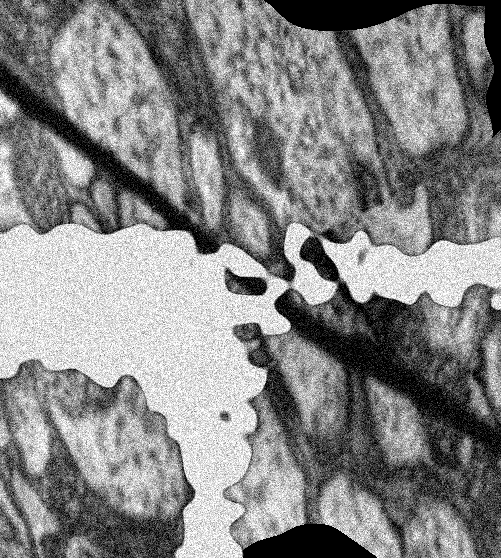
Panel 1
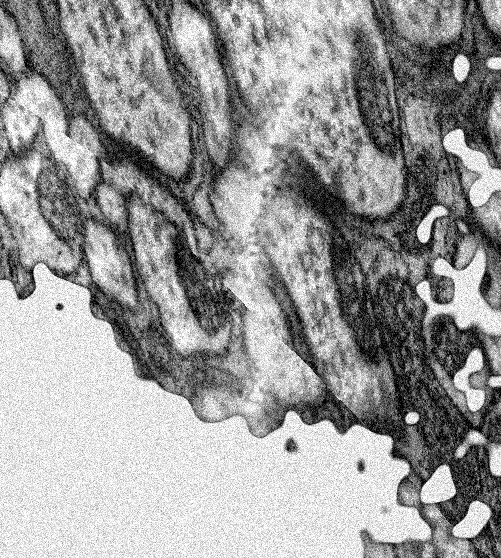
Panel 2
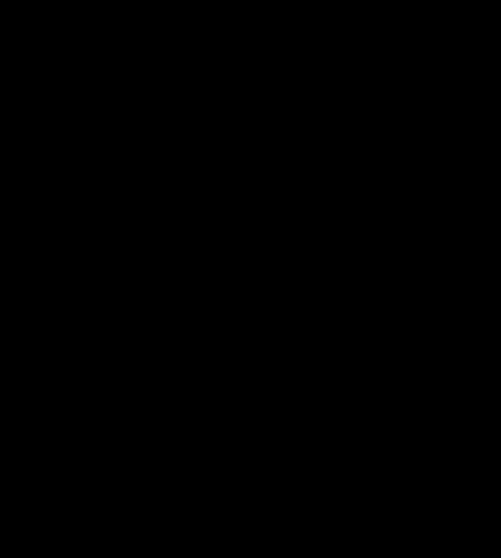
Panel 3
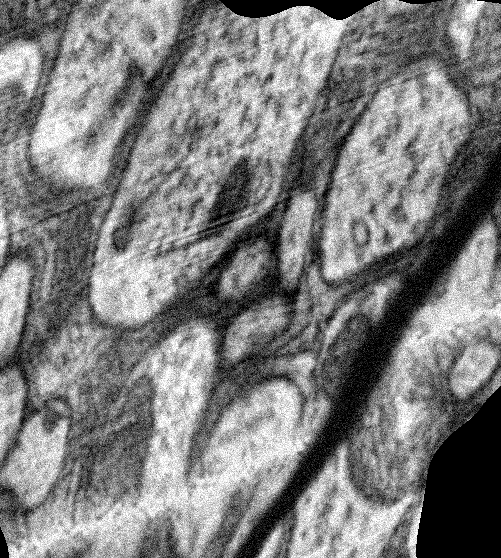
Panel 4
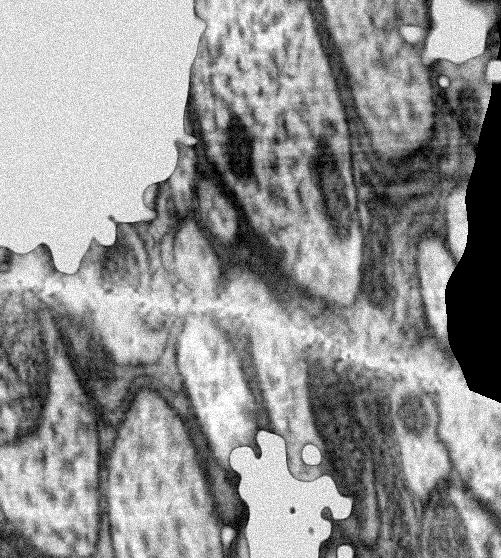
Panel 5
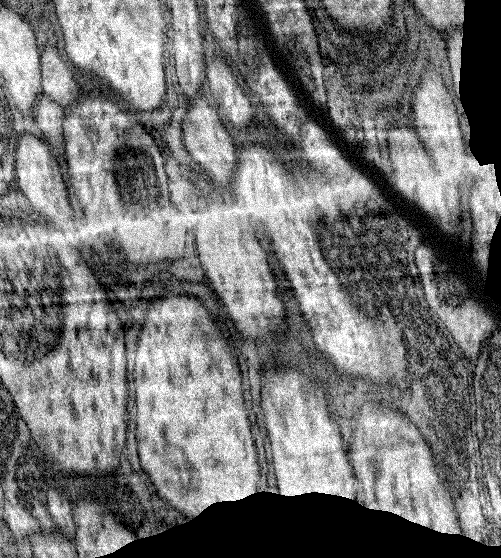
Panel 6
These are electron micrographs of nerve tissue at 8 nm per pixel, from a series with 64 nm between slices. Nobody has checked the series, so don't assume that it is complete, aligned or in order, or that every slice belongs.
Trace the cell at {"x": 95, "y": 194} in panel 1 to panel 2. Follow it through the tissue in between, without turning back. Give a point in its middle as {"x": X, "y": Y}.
{"x": 114, "y": 204}

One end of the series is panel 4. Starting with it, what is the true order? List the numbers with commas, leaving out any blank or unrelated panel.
4, 1, 5, 6, 2

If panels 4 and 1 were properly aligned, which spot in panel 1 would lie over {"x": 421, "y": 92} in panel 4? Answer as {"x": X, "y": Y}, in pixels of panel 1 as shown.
{"x": 98, "y": 36}

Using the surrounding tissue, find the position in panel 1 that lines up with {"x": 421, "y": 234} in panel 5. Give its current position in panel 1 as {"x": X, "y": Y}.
{"x": 488, "y": 192}

